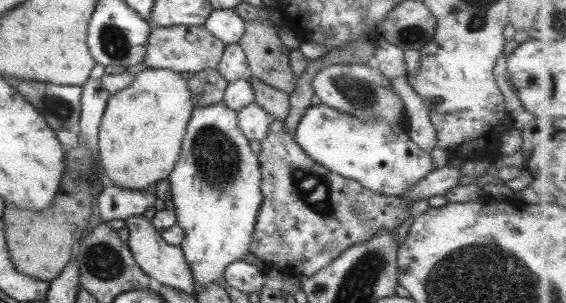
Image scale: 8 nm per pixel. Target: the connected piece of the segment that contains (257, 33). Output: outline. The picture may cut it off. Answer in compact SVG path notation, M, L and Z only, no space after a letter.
M246 20L244 32L237 43L244 52L248 67L248 75L254 76L256 80L264 82L276 90L285 92L287 95L295 89L297 78L294 77L289 65L289 52L277 36L276 27L268 20Z

